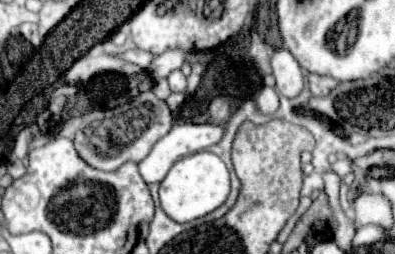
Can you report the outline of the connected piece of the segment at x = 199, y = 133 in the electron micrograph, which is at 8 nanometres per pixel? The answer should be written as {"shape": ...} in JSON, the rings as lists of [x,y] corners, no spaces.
{"shape":[[[177,124],[167,136],[163,136],[151,154],[139,164],[139,172],[147,184],[161,182],[169,168],[187,154],[201,152],[215,146],[225,134],[219,124]]]}

